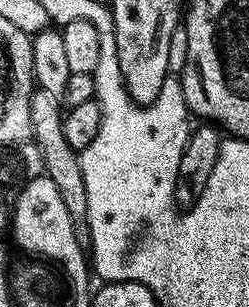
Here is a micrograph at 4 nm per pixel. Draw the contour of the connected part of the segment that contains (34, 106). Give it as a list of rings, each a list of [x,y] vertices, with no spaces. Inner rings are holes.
[[[36,88],[32,91],[30,104],[30,120],[32,121],[32,138],[43,152],[44,170],[46,176],[58,188],[62,196],[62,204],[66,204],[66,212],[72,221],[74,236],[82,248],[92,245],[90,228],[88,227],[88,204],[86,202],[86,180],[82,180],[82,168],[80,167],[80,155],[66,140],[64,131],[65,111],[60,110],[61,99],[55,94]]]

